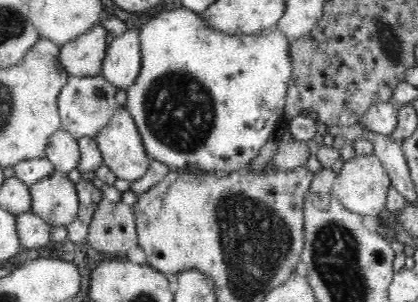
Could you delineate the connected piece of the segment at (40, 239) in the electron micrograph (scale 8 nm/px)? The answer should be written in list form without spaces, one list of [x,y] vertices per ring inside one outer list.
[[[30,212],[16,217],[21,249],[41,249],[51,241],[52,227]]]

